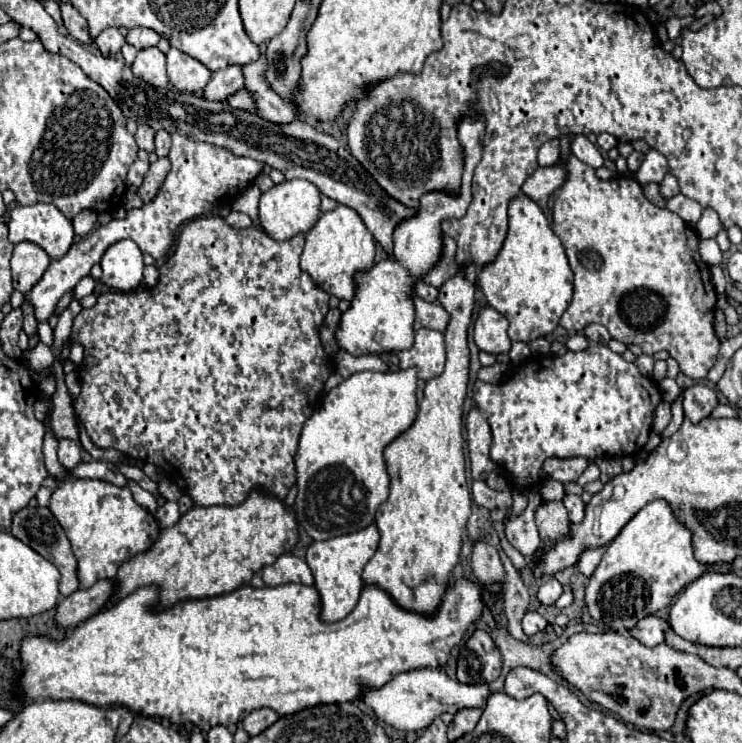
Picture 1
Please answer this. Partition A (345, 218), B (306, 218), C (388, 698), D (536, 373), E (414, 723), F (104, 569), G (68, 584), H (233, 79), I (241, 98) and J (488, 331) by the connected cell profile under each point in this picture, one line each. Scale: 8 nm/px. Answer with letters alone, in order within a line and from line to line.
A
B
C E
D
F
G
H
I
J

